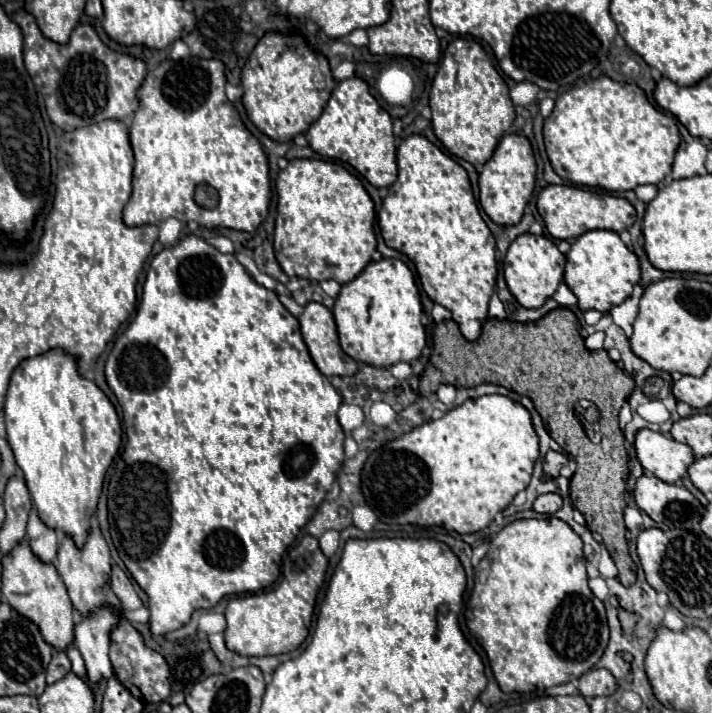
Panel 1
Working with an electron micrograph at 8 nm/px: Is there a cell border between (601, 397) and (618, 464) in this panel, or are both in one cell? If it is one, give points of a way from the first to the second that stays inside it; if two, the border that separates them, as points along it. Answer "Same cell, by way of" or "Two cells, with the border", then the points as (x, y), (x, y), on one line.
Same cell, by way of (617, 431)

